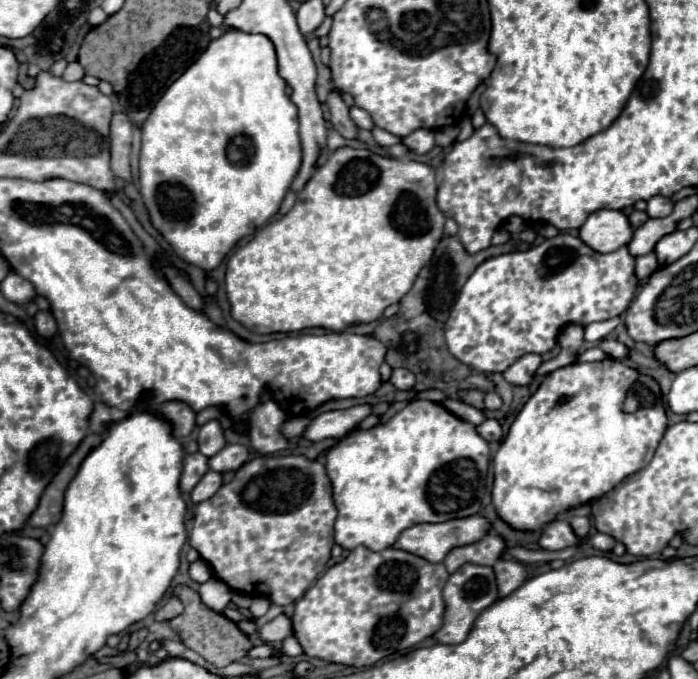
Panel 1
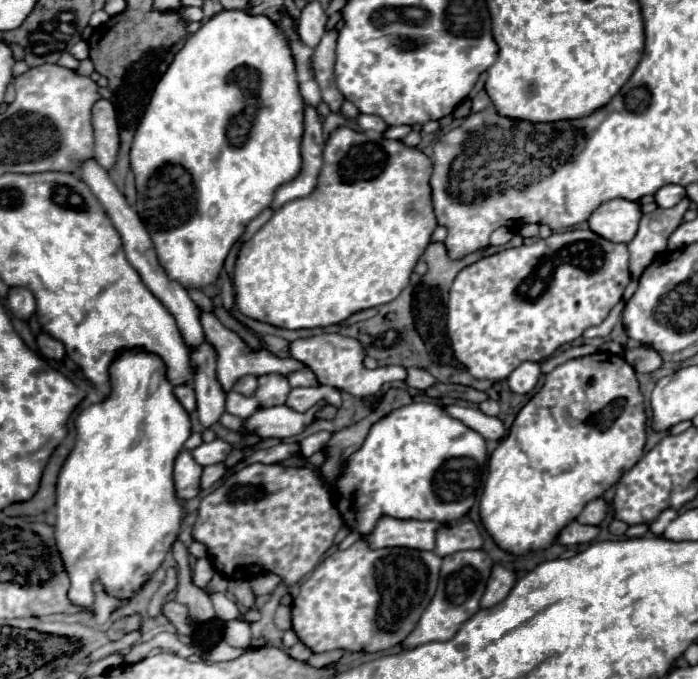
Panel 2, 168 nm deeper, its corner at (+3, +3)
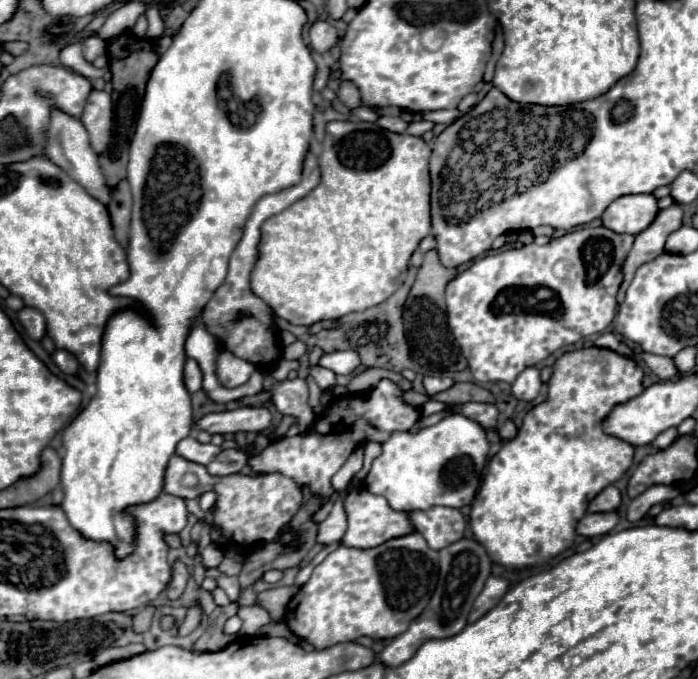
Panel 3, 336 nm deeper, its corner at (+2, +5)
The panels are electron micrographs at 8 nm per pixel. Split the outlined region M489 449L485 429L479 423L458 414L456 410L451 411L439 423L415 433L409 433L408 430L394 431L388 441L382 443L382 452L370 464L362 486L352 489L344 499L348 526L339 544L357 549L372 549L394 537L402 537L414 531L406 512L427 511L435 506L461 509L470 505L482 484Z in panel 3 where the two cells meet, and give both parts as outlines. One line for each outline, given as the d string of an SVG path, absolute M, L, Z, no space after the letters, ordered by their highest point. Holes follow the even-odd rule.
M453 410L439 423L415 433L409 433L408 430L394 431L388 441L382 443L382 452L370 464L362 487L370 493L375 493L376 496L385 497L388 505L395 509L395 512L422 512L435 506L461 509L474 501L478 488L482 484L483 474L489 460L489 449L490 443L485 435L485 429L479 423Z
M362 486L356 487L348 493L344 499L348 526L339 544L357 549L372 549L394 537L402 537L402 535L414 531L406 512L395 512L395 509L388 505L385 497L376 496L375 493L368 492Z

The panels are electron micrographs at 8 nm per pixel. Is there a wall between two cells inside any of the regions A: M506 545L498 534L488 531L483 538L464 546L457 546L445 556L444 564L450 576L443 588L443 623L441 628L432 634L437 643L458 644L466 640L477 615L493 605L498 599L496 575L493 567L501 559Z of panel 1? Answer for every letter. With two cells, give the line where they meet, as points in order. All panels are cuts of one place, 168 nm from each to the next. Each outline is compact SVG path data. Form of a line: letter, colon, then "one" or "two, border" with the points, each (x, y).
A: two, border (491, 567), (469, 561), (461, 565), (450, 575)

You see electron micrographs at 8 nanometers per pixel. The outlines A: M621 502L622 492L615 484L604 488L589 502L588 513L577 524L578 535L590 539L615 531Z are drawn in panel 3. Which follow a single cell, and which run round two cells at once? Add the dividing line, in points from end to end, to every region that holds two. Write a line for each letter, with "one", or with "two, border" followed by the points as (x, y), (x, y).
A: two, border (616, 510), (602, 512), (588, 513)

